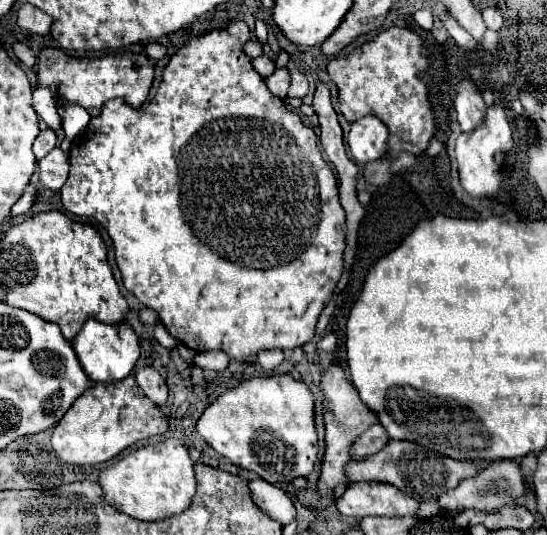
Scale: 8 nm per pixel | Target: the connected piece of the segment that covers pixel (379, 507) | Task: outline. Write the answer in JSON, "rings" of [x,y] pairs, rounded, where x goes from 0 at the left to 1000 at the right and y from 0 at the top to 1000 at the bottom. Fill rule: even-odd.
{"rings":[[[642,905],[623,931],[616,950],[631,964],[759,964],[766,938],[718,905]]]}

